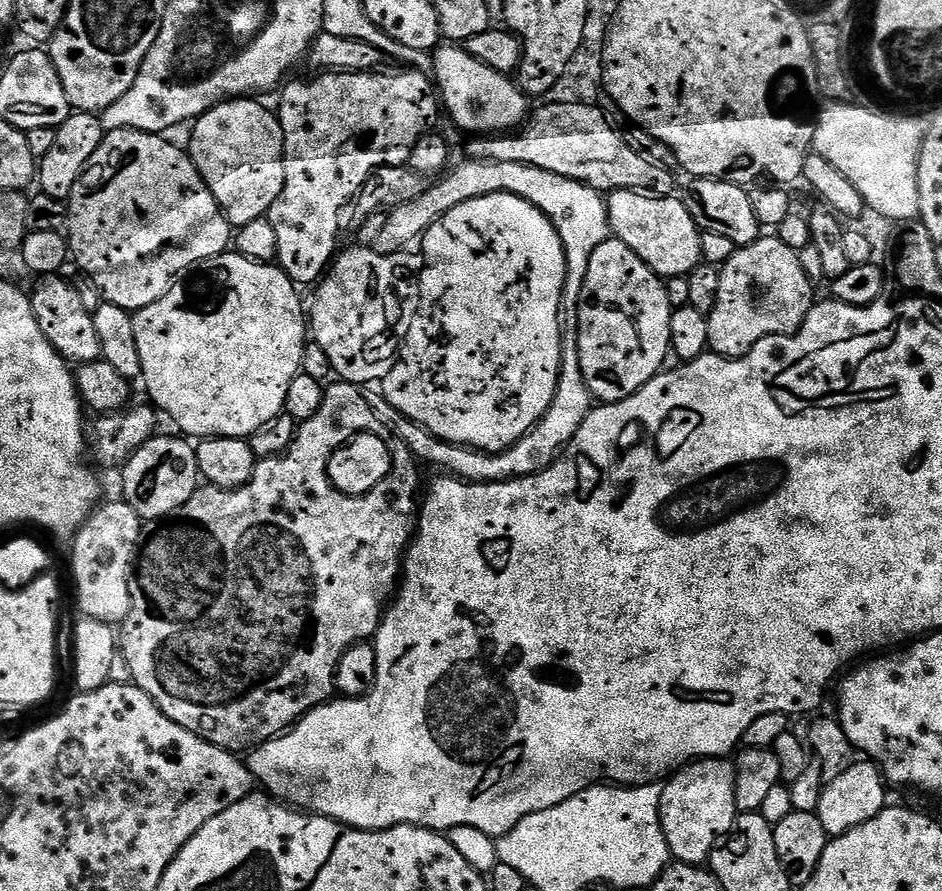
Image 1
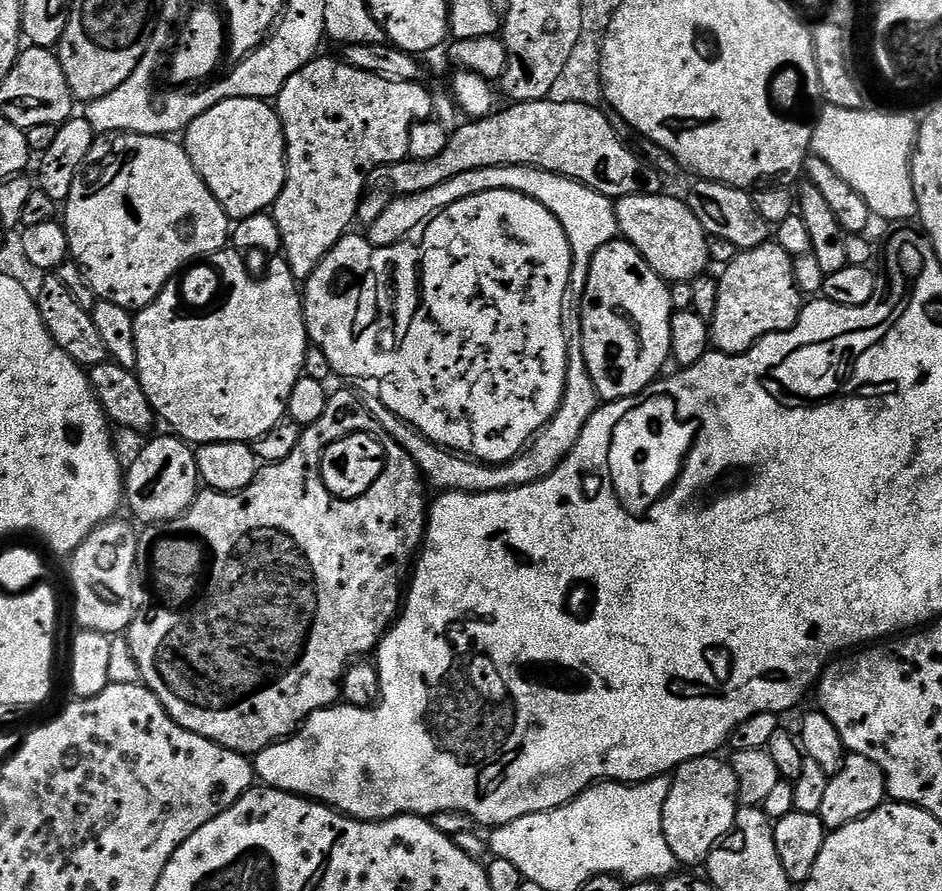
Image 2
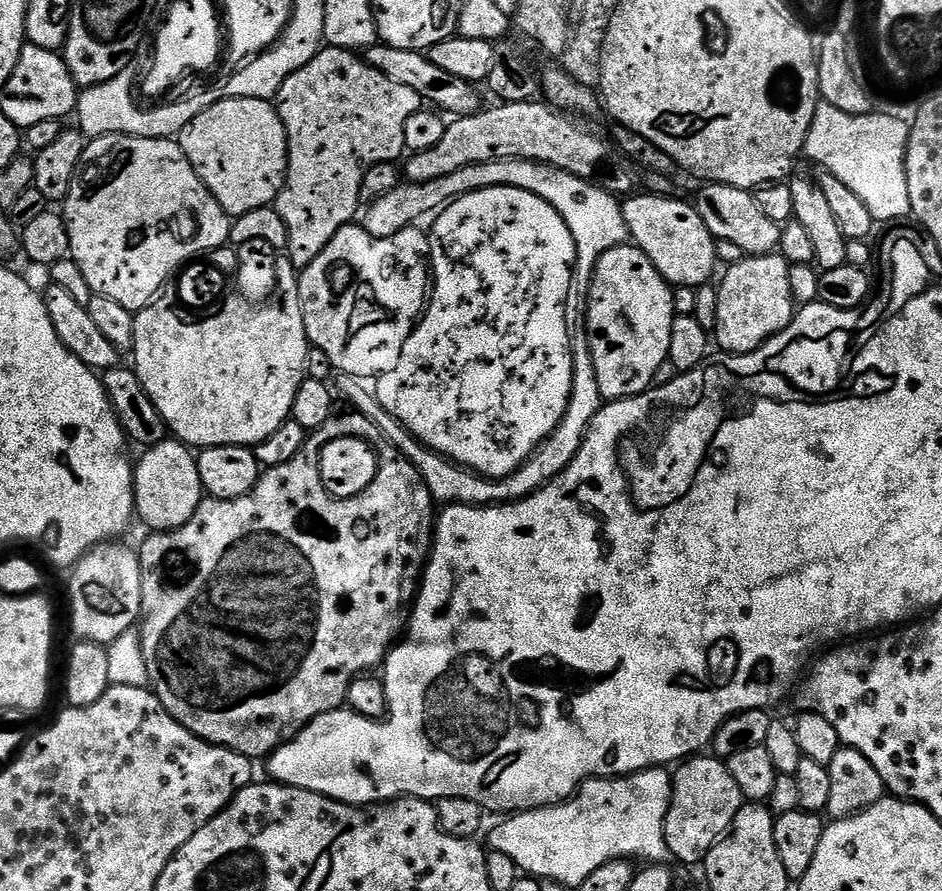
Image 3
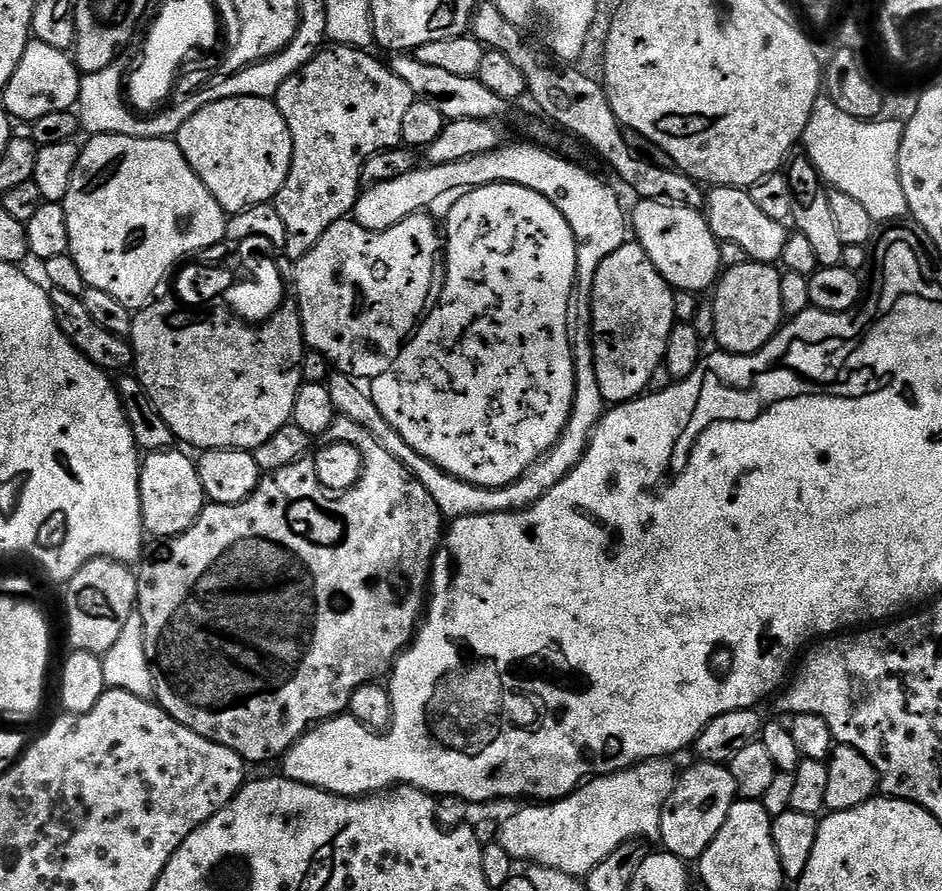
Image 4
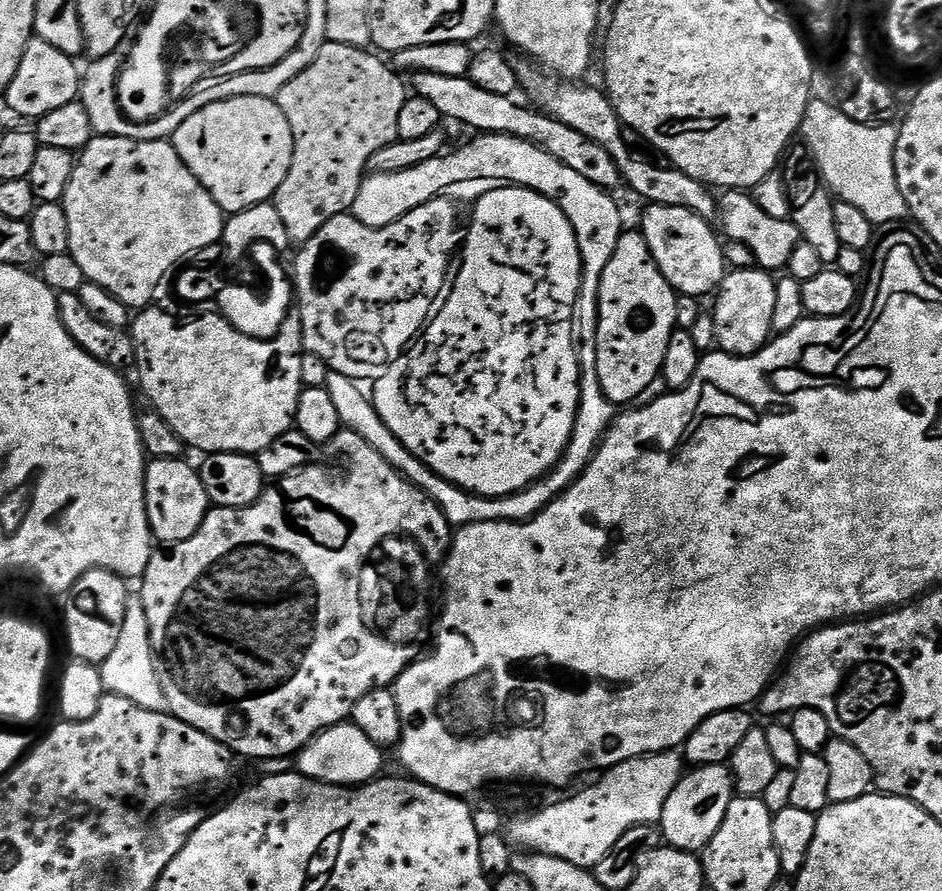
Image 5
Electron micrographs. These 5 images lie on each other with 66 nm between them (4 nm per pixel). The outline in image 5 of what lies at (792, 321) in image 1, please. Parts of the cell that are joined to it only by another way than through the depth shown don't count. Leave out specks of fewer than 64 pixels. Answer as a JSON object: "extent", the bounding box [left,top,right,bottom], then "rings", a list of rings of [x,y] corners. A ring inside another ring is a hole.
{"extent":[711,268,774,356],"rings":[[[754,268],[729,271],[715,293],[716,309],[711,309],[716,331],[716,348],[730,356],[752,356],[768,343],[773,335],[774,290],[773,273]]]}

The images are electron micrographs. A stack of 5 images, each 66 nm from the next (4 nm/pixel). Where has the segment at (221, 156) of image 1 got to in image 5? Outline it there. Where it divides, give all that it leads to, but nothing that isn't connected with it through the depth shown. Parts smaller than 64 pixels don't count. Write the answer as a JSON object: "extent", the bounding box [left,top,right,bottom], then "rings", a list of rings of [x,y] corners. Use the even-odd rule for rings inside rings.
{"extent":[170,96,294,214],"rings":[[[235,96],[229,100],[215,99],[210,106],[202,106],[202,110],[198,110],[198,114],[190,114],[190,118],[186,118],[186,122],[182,122],[182,126],[178,126],[178,130],[170,137],[170,142],[175,146],[178,158],[182,158],[182,162],[190,170],[190,174],[194,174],[194,178],[198,178],[198,182],[202,182],[202,186],[210,194],[210,198],[214,198],[216,205],[226,214],[235,214],[259,204],[269,203],[275,197],[278,186],[282,186],[282,178],[286,178],[286,174],[290,174],[290,162],[294,158],[294,134],[290,134],[290,122],[286,122],[286,114],[282,114],[275,99],[267,100],[249,96]]]}

